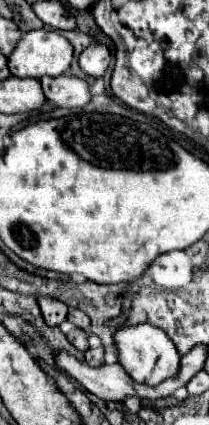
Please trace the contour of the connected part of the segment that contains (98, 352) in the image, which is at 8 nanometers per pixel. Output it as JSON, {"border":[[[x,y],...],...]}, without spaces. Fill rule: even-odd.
{"border":[[[96,347],[96,349],[88,349],[86,351],[86,363],[92,365],[92,367],[100,367],[104,363],[104,347]]]}

